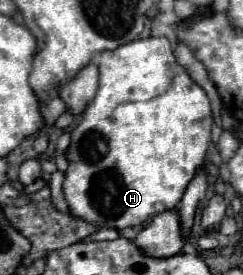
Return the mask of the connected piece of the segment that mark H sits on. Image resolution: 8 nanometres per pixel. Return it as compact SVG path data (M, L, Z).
M149 36L115 50L105 50L99 54L97 66L99 90L87 104L81 122L71 130L71 144L65 152L69 166L63 194L73 216L101 228L123 230L127 226L143 224L155 214L179 204L187 184L201 168L211 142L211 104L203 88L189 78L181 64L177 64L165 36Z

